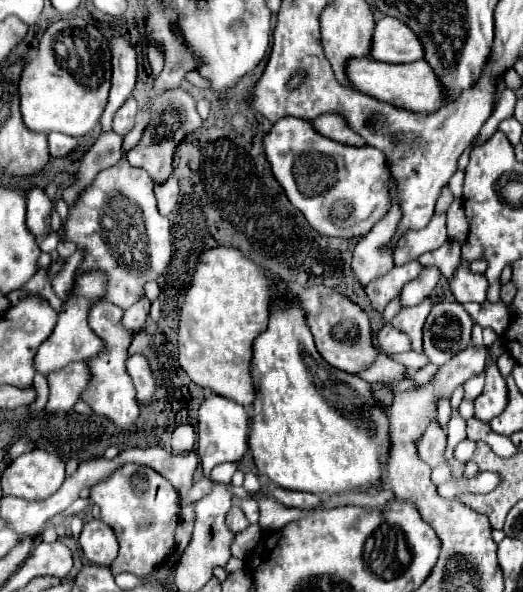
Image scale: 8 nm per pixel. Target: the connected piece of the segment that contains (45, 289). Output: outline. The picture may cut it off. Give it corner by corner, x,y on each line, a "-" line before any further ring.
46,269
38,270
22,289
29,290
32,294
38,293
45,296
51,307
60,314
63,303
55,296

